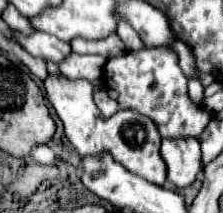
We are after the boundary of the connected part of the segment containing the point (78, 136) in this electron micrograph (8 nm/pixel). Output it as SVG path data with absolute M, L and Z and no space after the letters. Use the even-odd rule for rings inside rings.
M48 76L44 88L58 118L64 124L66 136L70 136L70 142L74 144L80 158L100 156L102 152L108 152L128 172L158 186L166 184L166 164L160 156L162 136L152 120L140 116L134 110L118 110L114 116L104 118L92 100L94 86L88 80L68 80L68 78Z

